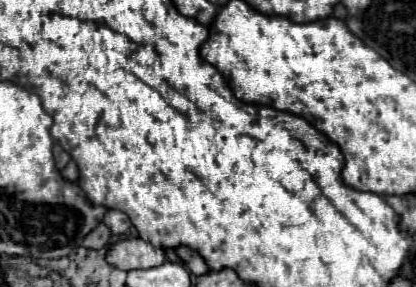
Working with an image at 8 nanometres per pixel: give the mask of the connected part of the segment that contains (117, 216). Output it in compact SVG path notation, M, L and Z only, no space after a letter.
M107 211L105 215L105 225L115 233L115 235L121 235L129 229L129 217L121 211Z

